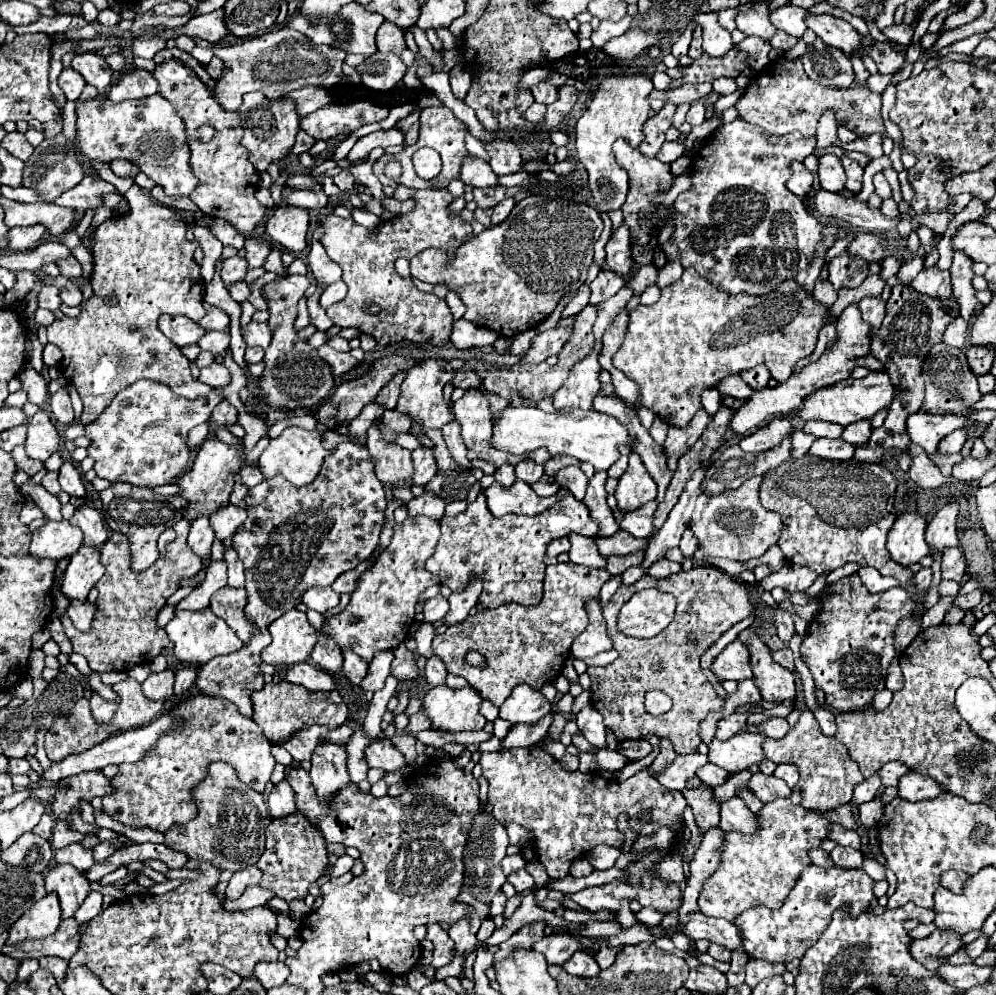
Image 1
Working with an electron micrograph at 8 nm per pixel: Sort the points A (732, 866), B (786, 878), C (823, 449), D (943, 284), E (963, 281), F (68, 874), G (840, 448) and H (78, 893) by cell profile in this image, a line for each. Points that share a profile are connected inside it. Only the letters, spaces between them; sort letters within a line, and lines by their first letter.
A B
C G
D
E
F H

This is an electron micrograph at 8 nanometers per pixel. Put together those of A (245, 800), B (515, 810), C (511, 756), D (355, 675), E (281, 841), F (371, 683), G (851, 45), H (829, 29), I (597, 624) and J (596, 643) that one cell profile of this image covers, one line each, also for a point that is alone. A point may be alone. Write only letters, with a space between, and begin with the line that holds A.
A
B C
D
E
F
G H
I J

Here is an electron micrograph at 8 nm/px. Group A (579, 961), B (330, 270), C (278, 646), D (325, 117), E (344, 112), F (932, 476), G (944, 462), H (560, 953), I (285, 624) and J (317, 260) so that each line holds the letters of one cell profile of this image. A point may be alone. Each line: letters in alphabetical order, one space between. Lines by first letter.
A
B J
C I
D E
F
G
H

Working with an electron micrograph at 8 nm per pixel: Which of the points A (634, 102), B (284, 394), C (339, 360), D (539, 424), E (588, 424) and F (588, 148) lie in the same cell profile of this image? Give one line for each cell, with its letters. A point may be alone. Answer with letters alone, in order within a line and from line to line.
A F
B
C
D E

